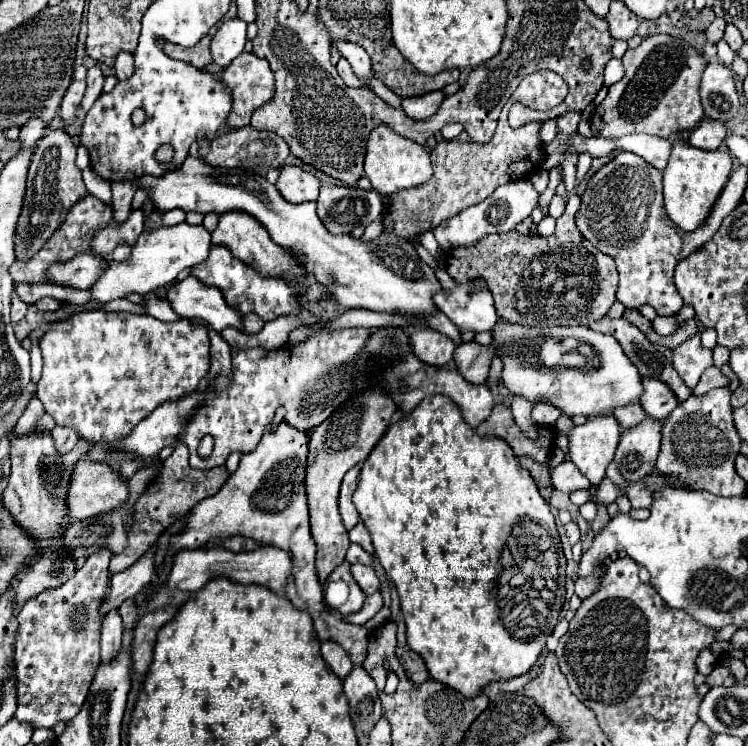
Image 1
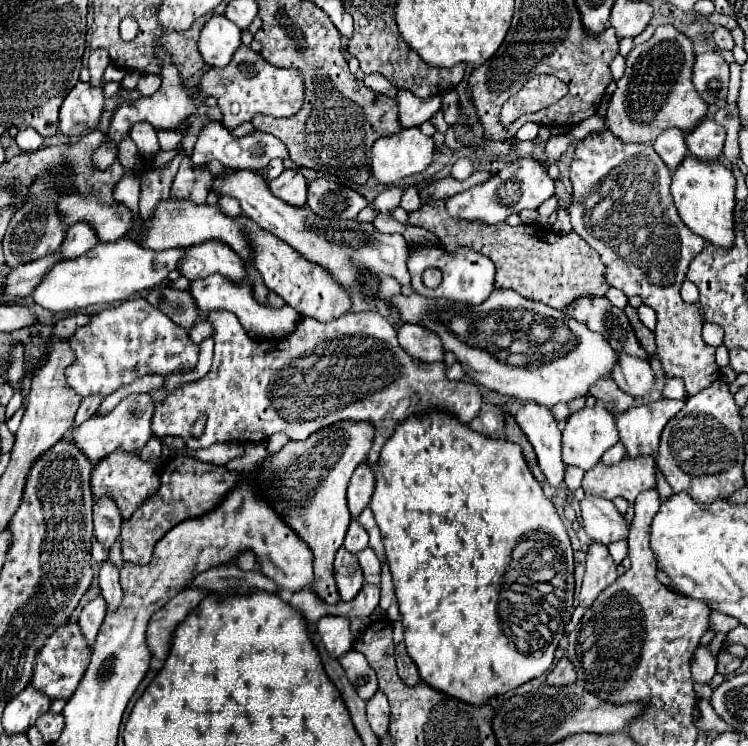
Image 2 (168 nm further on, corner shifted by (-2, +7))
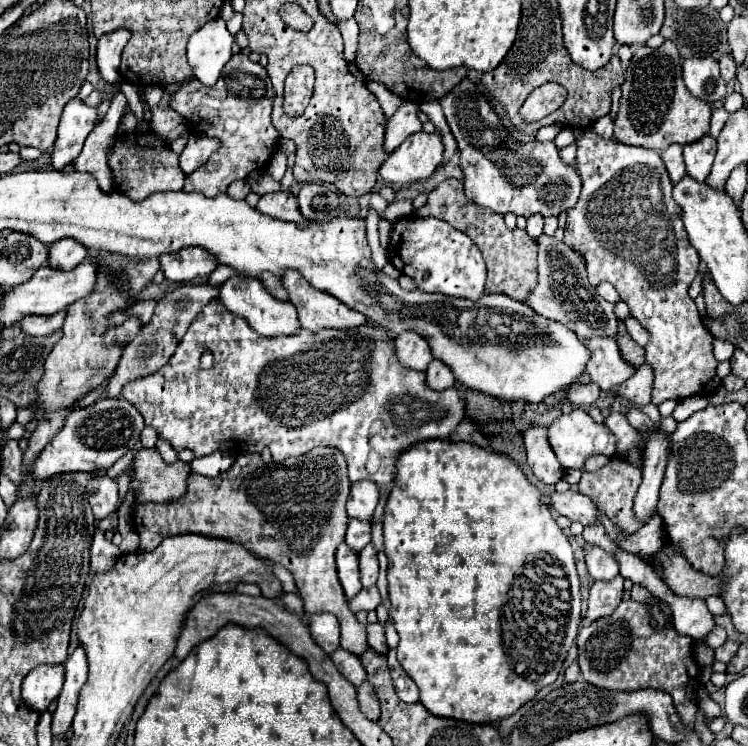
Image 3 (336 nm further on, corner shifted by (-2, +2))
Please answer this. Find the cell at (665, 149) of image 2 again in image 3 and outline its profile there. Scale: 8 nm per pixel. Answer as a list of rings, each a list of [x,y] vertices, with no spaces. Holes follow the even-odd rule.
[[[670,145],[660,155],[664,159],[664,165],[666,165],[666,171],[668,171],[672,183],[678,183],[686,175],[684,159],[682,159],[682,147],[680,145]]]

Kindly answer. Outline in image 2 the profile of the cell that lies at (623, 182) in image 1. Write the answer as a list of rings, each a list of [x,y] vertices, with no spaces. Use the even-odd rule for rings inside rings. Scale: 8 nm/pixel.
[[[610,130],[600,134],[592,134],[576,146],[574,162],[570,168],[570,180],[574,186],[572,204],[568,206],[572,228],[578,232],[602,258],[606,264],[606,280],[618,290],[622,290],[628,298],[642,296],[644,304],[654,308],[658,314],[656,328],[656,350],[662,360],[668,378],[682,378],[686,384],[686,392],[698,394],[702,388],[710,386],[718,380],[718,364],[714,362],[714,346],[708,346],[702,340],[702,314],[696,304],[686,304],[680,298],[680,286],[686,280],[686,270],[690,260],[704,250],[708,244],[702,236],[696,236],[686,228],[680,220],[670,190],[666,186],[666,174],[670,170],[660,160],[650,144],[626,144],[618,140]]]

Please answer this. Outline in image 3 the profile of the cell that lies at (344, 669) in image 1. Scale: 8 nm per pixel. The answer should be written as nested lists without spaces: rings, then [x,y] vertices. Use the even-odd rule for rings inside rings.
[[[318,613],[310,615],[308,629],[312,639],[330,655],[334,649],[340,647],[340,625],[334,615],[330,613]]]

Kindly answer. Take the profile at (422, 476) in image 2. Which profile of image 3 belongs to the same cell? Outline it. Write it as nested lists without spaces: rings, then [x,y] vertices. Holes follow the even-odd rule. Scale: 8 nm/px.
[[[448,439],[422,441],[422,445],[414,445],[414,449],[402,453],[396,463],[394,489],[384,511],[384,549],[388,557],[388,599],[392,605],[390,619],[400,635],[398,661],[408,677],[418,685],[420,703],[432,715],[478,725],[498,723],[514,715],[524,703],[532,701],[540,689],[552,685],[564,671],[564,661],[576,641],[582,621],[580,579],[576,573],[572,547],[564,531],[554,521],[550,509],[546,509],[544,495],[536,487],[532,487],[522,469],[508,455],[490,453],[472,443],[452,443]]]

